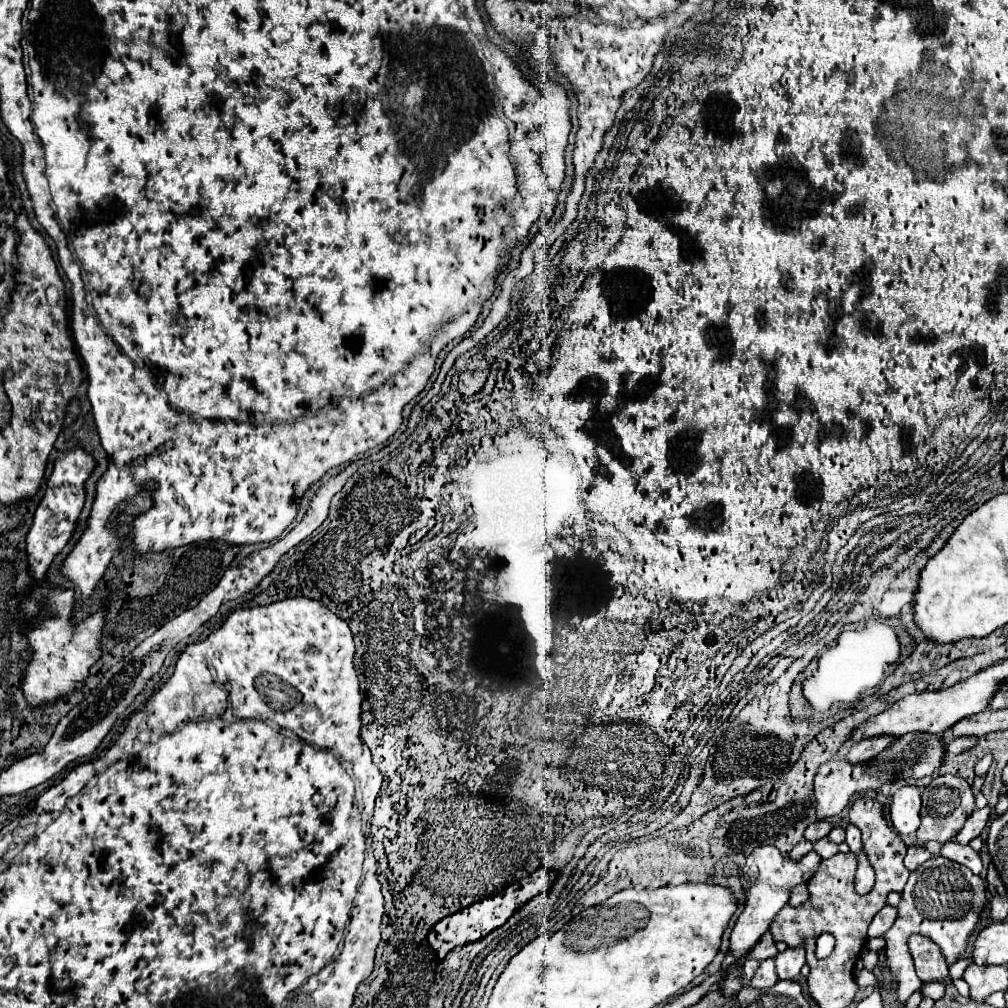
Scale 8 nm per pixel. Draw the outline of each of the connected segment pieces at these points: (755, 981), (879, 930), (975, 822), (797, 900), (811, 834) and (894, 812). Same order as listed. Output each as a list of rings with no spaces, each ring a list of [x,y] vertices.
[[[766,959],[760,962],[753,979],[750,980],[750,986],[765,989],[765,987],[773,987],[777,981],[779,977],[777,977],[774,959]]]
[[[889,905],[883,907],[869,925],[869,937],[883,937],[895,919],[897,919],[897,909],[889,907]]]
[[[991,807],[975,809],[975,811],[971,813],[971,817],[967,819],[967,825],[953,837],[953,841],[961,843],[961,845],[967,845],[971,839],[975,839],[977,835],[981,835],[981,831],[983,831],[985,825],[987,825],[989,813],[991,813]]]
[[[797,885],[791,890],[789,905],[791,905],[791,907],[799,907],[799,905],[803,905],[808,898],[807,885]]]
[[[817,821],[817,823],[813,823],[813,825],[809,825],[809,827],[805,829],[805,839],[811,841],[811,843],[815,843],[815,841],[827,837],[833,827],[835,827],[835,825],[829,823],[829,821]]]
[[[903,785],[891,799],[889,819],[893,829],[907,837],[919,829],[919,809],[921,809],[921,791],[913,785]]]

